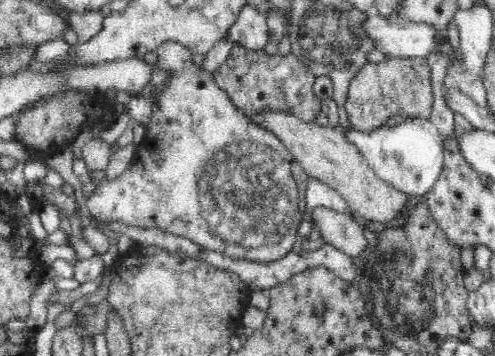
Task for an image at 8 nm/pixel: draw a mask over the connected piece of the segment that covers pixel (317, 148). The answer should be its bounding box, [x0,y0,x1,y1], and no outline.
[246,107,410,222]

